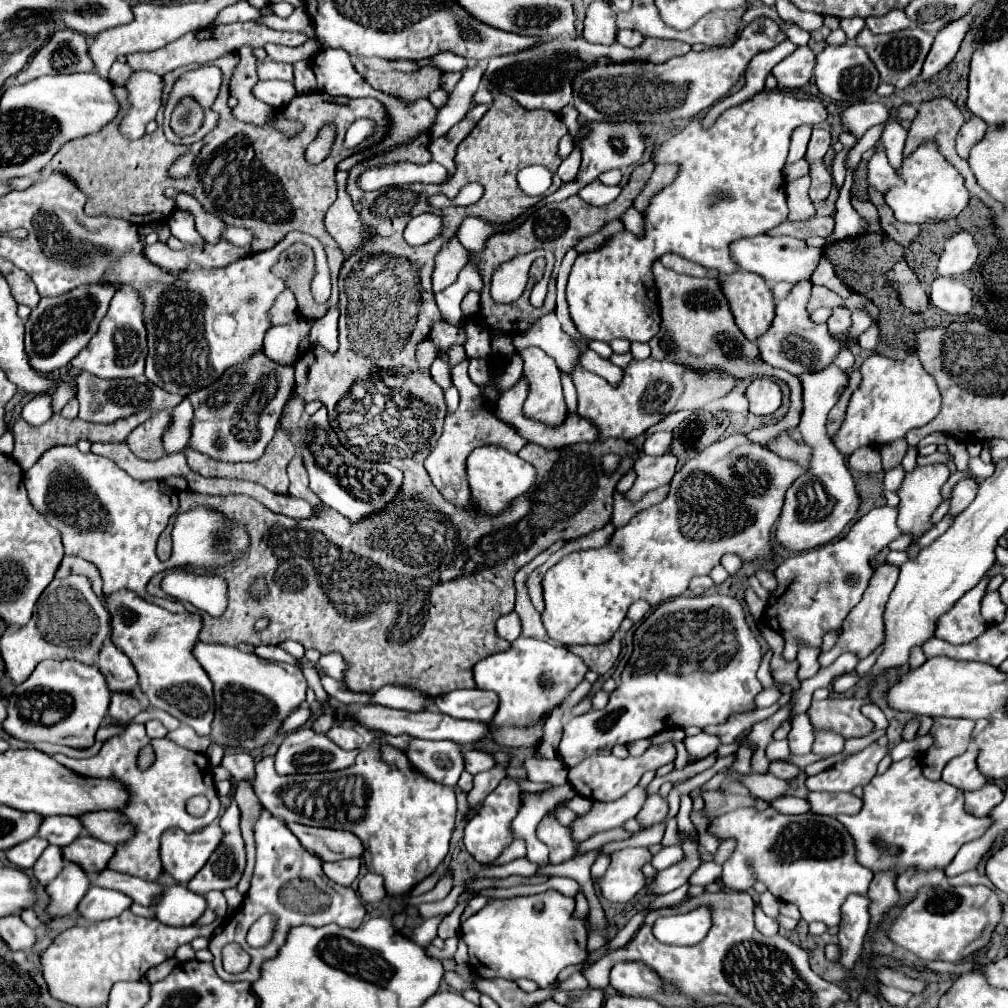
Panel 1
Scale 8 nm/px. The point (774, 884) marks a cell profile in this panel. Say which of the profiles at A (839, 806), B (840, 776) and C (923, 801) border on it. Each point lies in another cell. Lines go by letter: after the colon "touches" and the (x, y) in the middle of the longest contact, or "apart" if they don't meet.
A: touches (822, 814)
B: apart
C: touches (854, 845)

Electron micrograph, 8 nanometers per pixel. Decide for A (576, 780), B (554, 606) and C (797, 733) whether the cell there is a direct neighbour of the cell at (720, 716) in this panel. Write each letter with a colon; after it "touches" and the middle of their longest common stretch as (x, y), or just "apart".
A: touches (589, 756)
B: touches (672, 598)
C: apart

